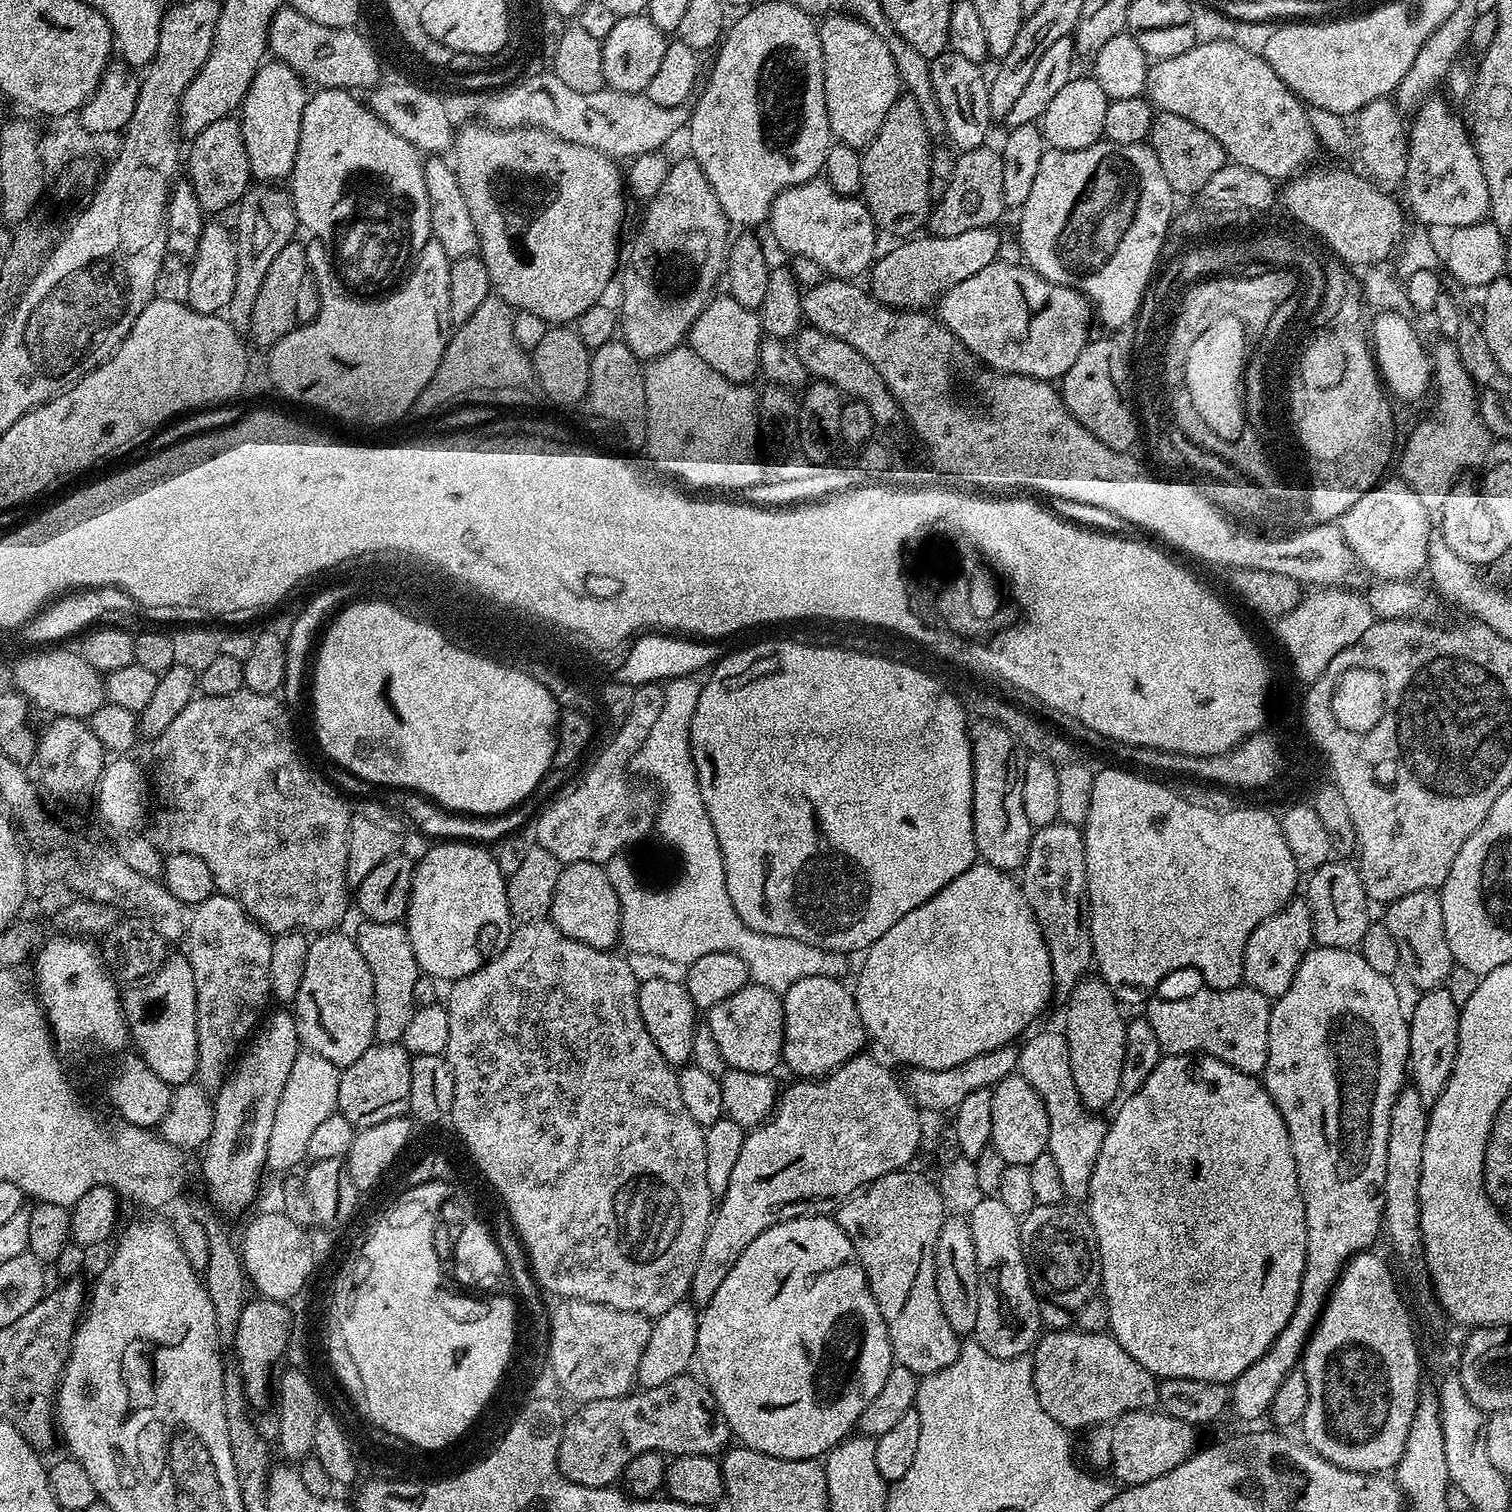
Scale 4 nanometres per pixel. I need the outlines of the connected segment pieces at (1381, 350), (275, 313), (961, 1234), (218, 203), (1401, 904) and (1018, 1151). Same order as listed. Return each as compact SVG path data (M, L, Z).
M1381 309L1375 313L1372 324L1372 349L1377 369L1387 389L1412 402L1425 396L1431 389L1434 377L1429 351L1423 348L1422 342L1415 330L1413 321L1410 321L1393 311Z
M293 242L282 246L278 258L270 262L270 270L266 270L266 278L262 278L262 288L258 290L258 298L254 298L254 314L248 324L247 331L252 332L252 340L260 350L271 350L286 334L290 334L301 323L300 299L310 284L308 266L308 250L302 243Z
M949 1215L942 1222L936 1243L936 1285L938 1298L942 1302L942 1314L946 1314L946 1322L950 1322L950 1326L958 1334L975 1333L978 1322L980 1268L976 1265L970 1226L963 1215Z
M228 115L211 122L201 133L193 137L186 148L186 179L205 213L235 209L253 183L250 162L246 158L246 142L242 138L242 126L235 115Z
M1418 890L1414 894L1406 894L1387 905L1382 922L1394 942L1398 942L1400 968L1408 975L1408 980L1421 993L1431 988L1439 988L1445 983L1454 967L1450 954L1450 942L1446 942L1446 922L1442 922L1442 902L1439 891Z
M1013 1074L1002 1078L992 1089L992 1143L998 1154L1002 1154L1005 1165L1029 1164L1038 1158L1038 1154L1048 1151L1050 1138L1050 1118L1046 1114L1046 1106L1042 1098L1026 1082L1026 1078Z

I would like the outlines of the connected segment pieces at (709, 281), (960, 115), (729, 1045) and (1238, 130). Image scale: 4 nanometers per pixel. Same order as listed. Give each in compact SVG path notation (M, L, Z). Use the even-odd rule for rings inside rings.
M685 158L673 163L662 186L647 204L644 221L628 252L628 265L622 268L624 281L620 284L618 307L618 328L624 345L642 362L655 360L685 343L693 322L709 301L701 290L712 292L717 287L716 272L725 271L726 253L730 247L730 221L696 160ZM672 260L680 260L682 267L696 271L692 276L693 293L667 296L660 292L659 272L666 271Z
M951 50L931 57L930 63L934 94L938 98L938 106L942 106L942 118L946 118L947 139L953 140L960 150L981 147L987 141L984 139L988 136L988 127L994 123L988 93L989 77L986 74L984 76L985 69Z
M749 983L738 994L730 994L718 1006L707 1009L706 1023L728 1068L758 1074L775 1073L784 1054L784 1002L781 993Z
M1206 41L1204 43L1195 43L1192 48L1186 50L1182 54L1173 57L1157 59L1148 70L1148 87L1146 96L1149 101L1159 111L1169 112L1170 114L1178 114L1178 118L1186 118L1190 122L1194 122L1194 126L1202 126L1202 130L1206 130L1206 134L1210 134L1218 140L1224 148L1225 157L1231 163L1241 164L1242 166L1250 166L1250 170L1258 170L1258 174L1266 174L1273 180L1286 180L1300 171L1303 171L1308 165L1315 160L1316 152L1319 153L1319 140L1310 126L1307 107L1305 101L1299 96L1295 96L1286 86L1286 82L1282 82L1282 78L1278 78L1278 74L1274 74L1274 70L1264 59L1259 51L1246 49L1245 46L1238 46L1238 43L1232 41Z

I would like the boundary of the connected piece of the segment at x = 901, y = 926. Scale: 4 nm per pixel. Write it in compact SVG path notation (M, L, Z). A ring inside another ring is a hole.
M983 862L970 865L965 872L958 874L958 878L954 878L954 882L950 882L945 888L938 890L938 894L922 902L922 906L898 918L898 922L894 922L894 926L890 926L890 930L886 930L886 934L878 938L878 942L874 942L866 949L862 959L864 959L864 965L861 966L860 973L856 976L854 995L865 1033L871 1039L873 1036L894 1059L901 1060L902 1063L912 1068L946 1070L978 1054L986 1054L990 1050L1001 1048L1003 1044L1013 1043L1017 1039L1015 1036L1023 1037L1029 1031L1027 1028L1039 1018L1040 1011L1048 1004L1048 999L1054 996L1048 943L1044 941L1044 935L1038 926L1038 918L1034 918L1034 910L1030 902L1024 897L1023 887L1018 883L1015 875Z

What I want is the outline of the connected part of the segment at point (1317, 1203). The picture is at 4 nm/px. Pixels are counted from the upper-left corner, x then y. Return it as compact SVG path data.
M1313 947L1302 958L1298 966L1298 974L1294 974L1294 982L1290 982L1290 990L1286 994L1275 997L1270 1014L1270 1046L1266 1054L1266 1066L1262 1073L1262 1083L1274 1106L1282 1114L1282 1122L1286 1122L1286 1130L1290 1138L1290 1150L1294 1154L1294 1162L1298 1170L1298 1182L1300 1183L1300 1193L1304 1199L1304 1213L1306 1214L1306 1266L1304 1267L1304 1277L1302 1286L1298 1294L1298 1302L1294 1306L1294 1314L1290 1314L1290 1322L1282 1326L1282 1334L1274 1338L1274 1342L1238 1378L1233 1380L1230 1385L1230 1408L1234 1413L1237 1412L1244 1420L1256 1420L1261 1415L1267 1413L1268 1403L1272 1401L1274 1390L1286 1378L1286 1374L1297 1371L1304 1355L1304 1347L1308 1344L1308 1338L1312 1331L1316 1329L1316 1324L1320 1321L1320 1315L1324 1312L1324 1305L1328 1303L1336 1281L1340 1279L1340 1273L1344 1270L1344 1265L1352 1259L1358 1252L1369 1251L1373 1247L1372 1243L1376 1240L1376 1235L1381 1235L1384 1223L1384 1183L1386 1182L1386 1138L1390 1138L1390 1110L1396 1101L1396 1095L1406 1084L1406 1073L1409 1071L1408 1062L1408 1016L1406 1008L1400 1005L1400 996L1396 993L1396 988L1392 985L1392 976L1378 974L1378 970L1370 967L1370 962L1362 958L1359 951L1351 948L1322 948Z

